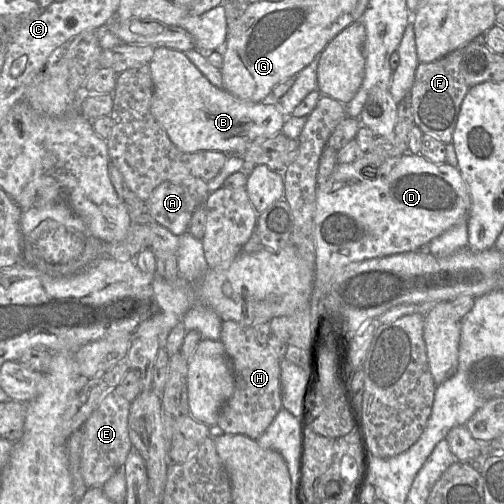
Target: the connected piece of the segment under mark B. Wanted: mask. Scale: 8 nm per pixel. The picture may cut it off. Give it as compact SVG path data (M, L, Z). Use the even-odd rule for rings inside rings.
M155 48L149 66L154 85L151 113L180 151L242 153L253 142L282 132L285 116L275 105L243 100L215 87L182 51Z

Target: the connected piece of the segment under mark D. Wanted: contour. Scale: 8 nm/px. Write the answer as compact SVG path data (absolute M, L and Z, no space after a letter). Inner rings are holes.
M365 152L362 154L361 157L357 158L351 163L337 163L329 179L324 184L318 185L316 190L316 209L314 215L316 260L315 279L312 294L310 297L311 305L314 305L314 301L316 302L316 304L319 304L319 301L322 300L322 304L325 309L325 299L327 298L328 290L330 289L330 278L338 271L340 271L343 267L354 262L359 262L374 257L381 257L396 253L425 249L427 244L433 238L441 235L443 232L456 225L457 223L466 221L470 206L470 193L460 170L458 169L458 167L452 166L447 162L435 164L427 160L419 153L412 154L406 152L400 156L385 158L378 154Z

